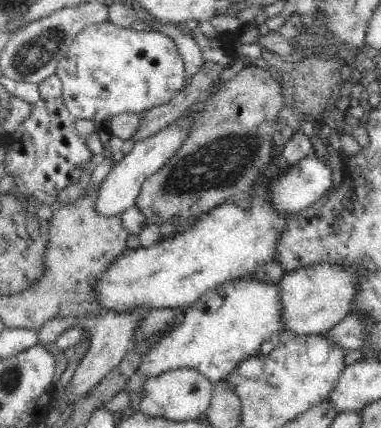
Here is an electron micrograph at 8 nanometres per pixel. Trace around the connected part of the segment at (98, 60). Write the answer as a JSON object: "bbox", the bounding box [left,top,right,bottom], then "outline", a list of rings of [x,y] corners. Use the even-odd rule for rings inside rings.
{"bbox":[55,20,185,122],"outline":[[[109,20],[79,30],[55,73],[62,82],[63,103],[71,115],[94,122],[167,104],[185,86],[184,60],[170,36],[121,28]]]}

